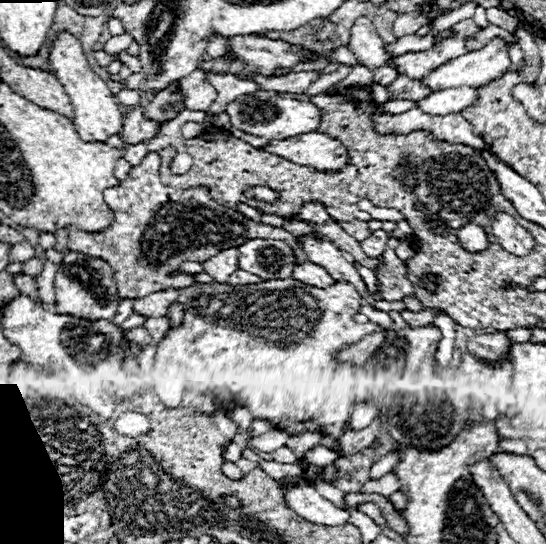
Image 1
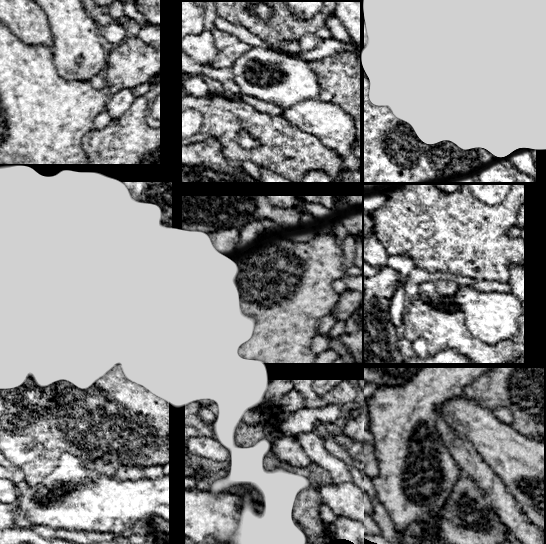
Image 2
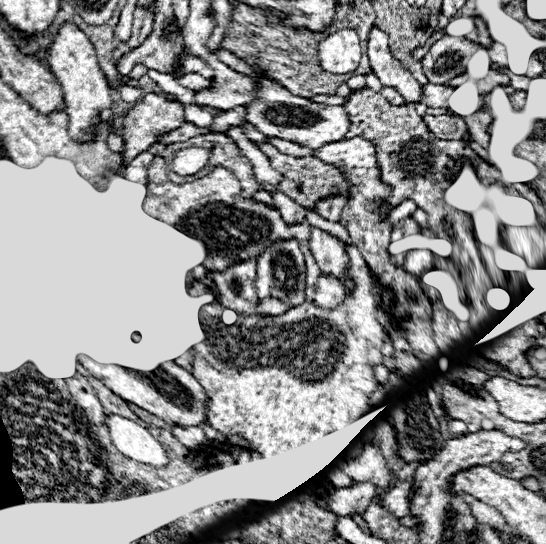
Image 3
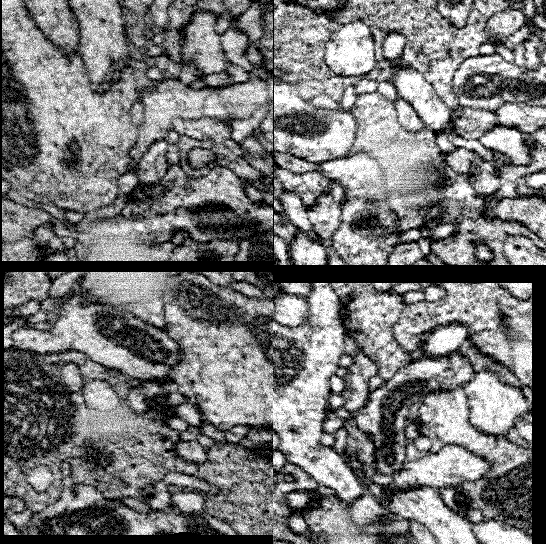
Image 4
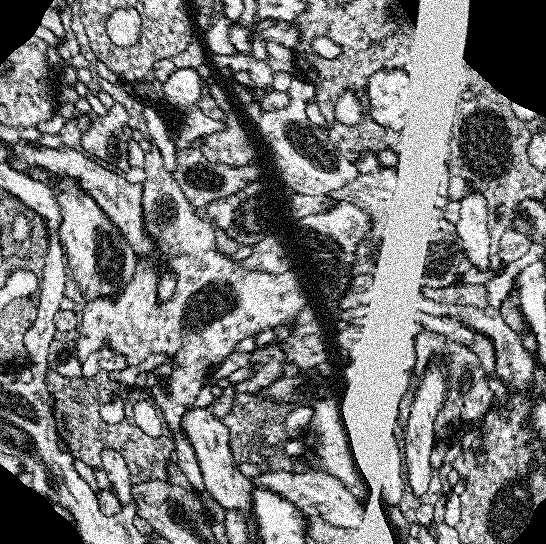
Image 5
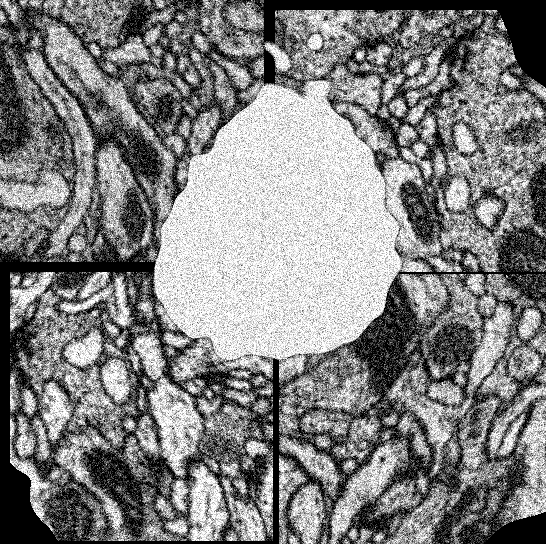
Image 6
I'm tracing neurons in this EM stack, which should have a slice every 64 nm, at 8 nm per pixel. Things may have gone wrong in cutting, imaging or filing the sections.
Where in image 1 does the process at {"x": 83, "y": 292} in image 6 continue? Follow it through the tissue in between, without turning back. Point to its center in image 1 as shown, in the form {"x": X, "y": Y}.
{"x": 271, "y": 344}

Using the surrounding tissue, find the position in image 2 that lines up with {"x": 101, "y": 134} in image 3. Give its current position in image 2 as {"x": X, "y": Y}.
{"x": 84, "y": 67}

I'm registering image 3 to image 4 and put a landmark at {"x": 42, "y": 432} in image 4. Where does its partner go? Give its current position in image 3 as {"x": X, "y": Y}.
{"x": 76, "y": 480}

